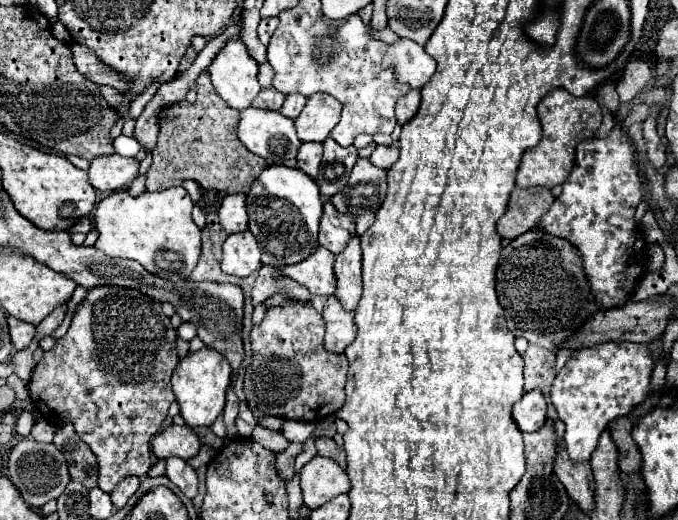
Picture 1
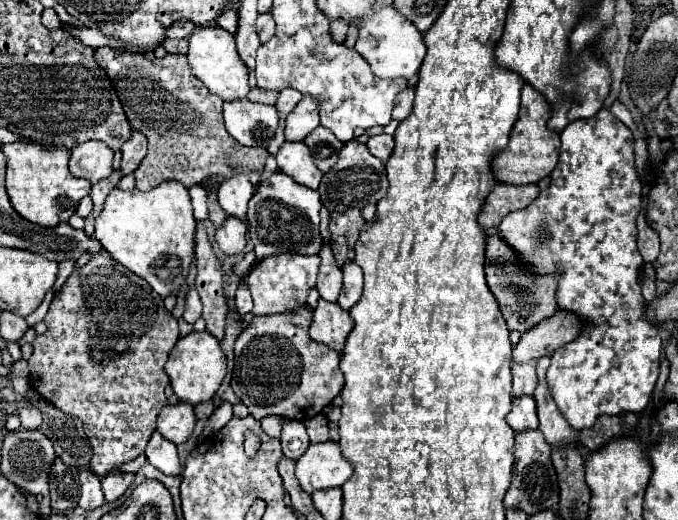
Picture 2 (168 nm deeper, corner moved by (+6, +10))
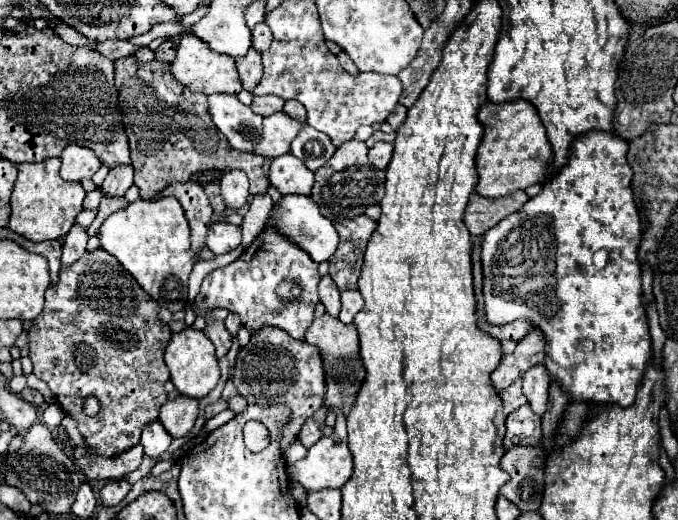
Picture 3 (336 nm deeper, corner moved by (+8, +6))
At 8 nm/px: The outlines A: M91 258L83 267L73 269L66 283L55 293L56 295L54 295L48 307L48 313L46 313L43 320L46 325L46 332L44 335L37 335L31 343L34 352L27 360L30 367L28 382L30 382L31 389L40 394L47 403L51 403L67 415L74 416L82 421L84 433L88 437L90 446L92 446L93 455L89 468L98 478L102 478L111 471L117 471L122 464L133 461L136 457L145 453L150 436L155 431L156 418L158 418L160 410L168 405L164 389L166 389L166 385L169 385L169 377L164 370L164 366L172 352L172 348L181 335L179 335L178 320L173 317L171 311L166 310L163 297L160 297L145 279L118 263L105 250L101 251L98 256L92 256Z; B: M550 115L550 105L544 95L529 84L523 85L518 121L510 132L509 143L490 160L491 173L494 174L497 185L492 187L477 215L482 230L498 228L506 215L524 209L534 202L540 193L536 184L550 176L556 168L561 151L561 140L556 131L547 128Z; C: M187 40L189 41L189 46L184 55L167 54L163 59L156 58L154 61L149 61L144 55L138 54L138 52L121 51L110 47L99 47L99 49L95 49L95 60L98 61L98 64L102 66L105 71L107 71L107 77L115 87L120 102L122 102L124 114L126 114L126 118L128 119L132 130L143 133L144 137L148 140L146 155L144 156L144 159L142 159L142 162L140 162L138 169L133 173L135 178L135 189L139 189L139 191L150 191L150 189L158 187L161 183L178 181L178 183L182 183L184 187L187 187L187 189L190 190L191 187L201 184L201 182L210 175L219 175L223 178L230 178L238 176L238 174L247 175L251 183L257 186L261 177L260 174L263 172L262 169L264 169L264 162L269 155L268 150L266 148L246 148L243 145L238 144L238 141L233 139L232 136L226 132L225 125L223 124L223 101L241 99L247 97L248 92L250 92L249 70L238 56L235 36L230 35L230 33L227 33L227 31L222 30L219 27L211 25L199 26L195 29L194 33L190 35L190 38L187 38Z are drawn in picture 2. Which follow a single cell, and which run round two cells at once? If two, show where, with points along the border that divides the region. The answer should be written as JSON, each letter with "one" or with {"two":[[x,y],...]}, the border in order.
{"A":"one","B":{"two":[[497,183],[506,182],[514,185],[535,184]]},"C":{"two":[[185,53],[189,70],[211,92],[217,94],[223,100]]}}

